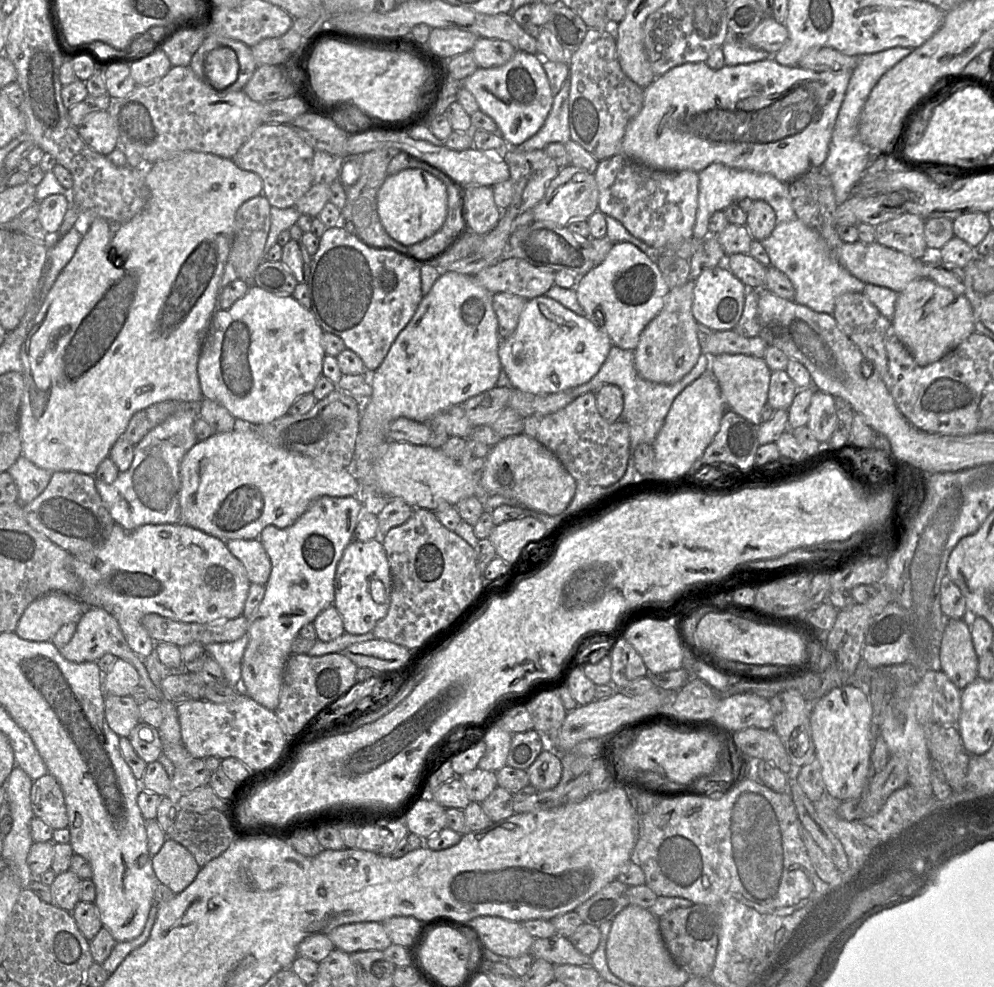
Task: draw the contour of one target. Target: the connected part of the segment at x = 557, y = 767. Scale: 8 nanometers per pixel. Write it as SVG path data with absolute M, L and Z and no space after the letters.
M547 745L534 763L526 770L530 785L549 790L558 785L562 776L561 755Z

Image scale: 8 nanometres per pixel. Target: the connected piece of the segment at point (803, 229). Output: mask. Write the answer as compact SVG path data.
M799 219L788 222L777 222L772 233L760 241L770 258L770 265L783 272L792 282L795 289L794 301L818 313L833 314L835 301L844 293L863 293L865 283L853 276L836 257L836 248L842 244L837 233L837 228L832 227L832 232L827 239L823 239L815 230L807 227Z

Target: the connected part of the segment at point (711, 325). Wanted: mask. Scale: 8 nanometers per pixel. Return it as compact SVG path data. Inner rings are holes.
M725 264L707 268L695 280L692 315L713 332L733 330L742 317L747 290Z

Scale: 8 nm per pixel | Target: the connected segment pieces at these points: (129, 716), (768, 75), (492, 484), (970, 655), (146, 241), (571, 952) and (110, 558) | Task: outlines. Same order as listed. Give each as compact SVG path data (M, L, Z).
M105 695L105 719L119 737L128 737L140 722L139 705L131 696Z
M773 57L749 64L734 66L724 65L718 70L711 69L706 62L691 62L675 66L664 75L656 77L656 79L644 89L643 107L639 114L627 125L622 140L620 154L656 170L691 170L699 173L712 163L722 163L730 168L771 174L778 180L784 183L789 183L812 168L822 167L822 164L825 162L828 155L832 132L852 72L853 70L815 72L803 69L799 66L783 66L777 63Z
M524 433L503 438L490 447L483 467L473 473L479 473L479 489L485 495L503 495L524 505L519 508L529 508L547 515L561 514L576 491L576 480L555 454Z
M970 616L948 619L940 647L941 670L964 689L978 677L978 655L970 630Z
M186 151L171 159L144 166L146 166L145 182L150 192L145 207L123 224L109 223L102 217L93 220L74 256L47 293L21 346L24 391L19 412L19 433L22 455L36 466L52 473L76 471L95 475L99 464L109 456L112 446L125 432L135 413L165 400L201 402L204 399L198 376L198 360L212 317L217 312L219 283L234 238L235 215L244 202L262 194L263 181L258 174L239 168L231 159L204 152Z
M559 935L534 938L530 954L534 959L543 959L553 965L590 966L590 956L582 954L568 938Z
M115 523L109 537L102 546L82 554L74 554L73 559L74 570L81 582L92 591L97 598L99 598L99 605L86 604L85 606L101 607L112 614L118 621L131 649L142 658L148 657L154 650L154 640L149 636L148 632L142 625L142 618L146 614L156 613L175 621L197 623L210 623L213 621L232 619L242 614L251 583L247 577L245 567L231 554L226 546L226 541L183 523L144 524L135 529L125 529L120 524Z

